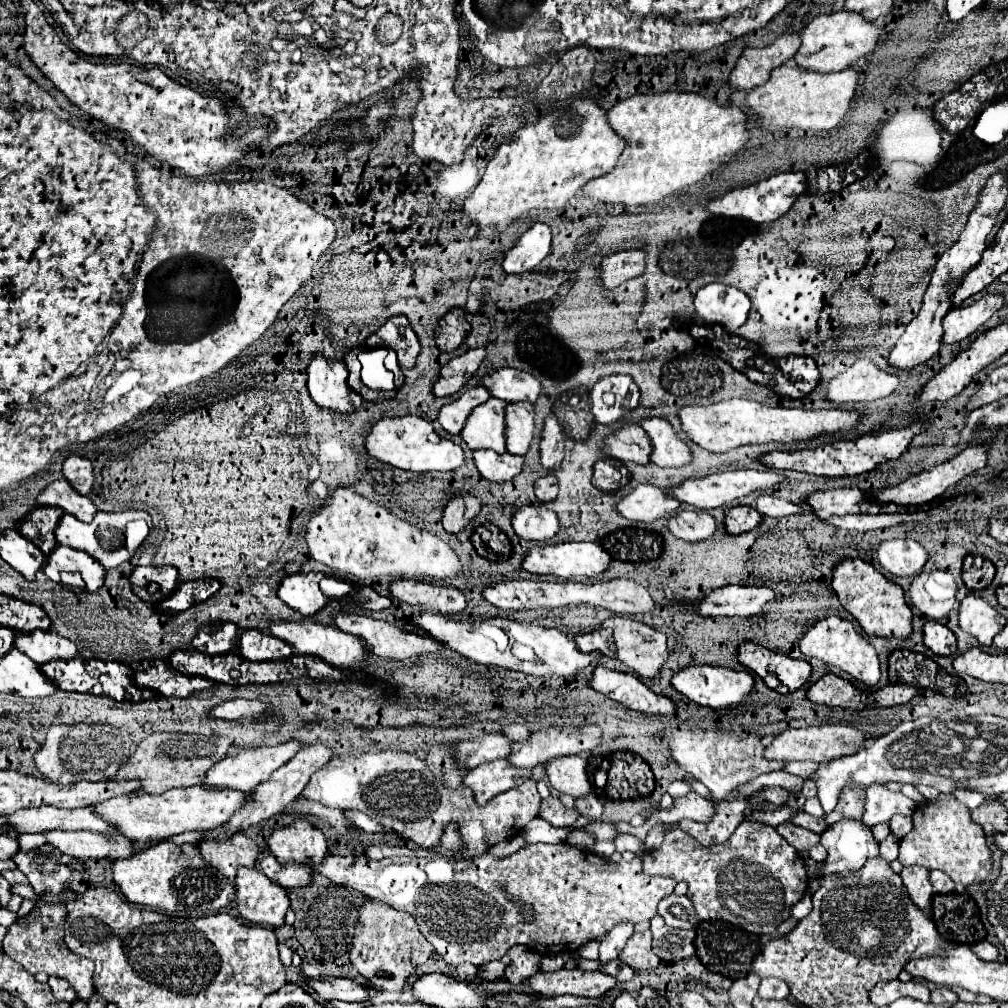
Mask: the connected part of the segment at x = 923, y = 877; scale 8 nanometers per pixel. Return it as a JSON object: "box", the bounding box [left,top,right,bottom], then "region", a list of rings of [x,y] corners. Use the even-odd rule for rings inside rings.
{"box":[901,866,933,910],"region":[[[907,866],[901,870],[901,878],[903,878],[903,884],[905,884],[913,904],[917,904],[917,908],[921,908],[921,910],[931,908],[933,890],[931,890],[931,882],[929,882],[929,870],[925,870],[921,866]]]}

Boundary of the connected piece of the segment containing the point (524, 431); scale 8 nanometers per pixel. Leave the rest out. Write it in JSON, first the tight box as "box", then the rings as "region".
{"box":[505,402,535,456],"region":[[[515,402],[507,404],[505,412],[507,412],[505,416],[507,452],[525,456],[535,430],[535,406],[529,402]]]}

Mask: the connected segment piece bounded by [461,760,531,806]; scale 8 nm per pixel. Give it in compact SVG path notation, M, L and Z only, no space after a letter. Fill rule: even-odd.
M495 760L495 762L487 762L487 764L481 764L473 770L469 770L463 776L461 786L469 788L473 792L473 798L477 800L477 804L485 806L493 796L497 796L509 788L515 788L529 778L531 778L531 770L515 768L507 760Z

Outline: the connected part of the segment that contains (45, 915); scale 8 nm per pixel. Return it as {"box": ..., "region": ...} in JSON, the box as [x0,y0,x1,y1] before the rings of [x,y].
{"box":[3,902,95,1000],"region":[[[39,902],[41,906],[35,906],[25,918],[19,918],[15,924],[9,926],[5,938],[3,938],[3,952],[17,960],[27,972],[39,974],[45,972],[49,976],[59,976],[65,978],[73,990],[77,992],[79,1000],[89,1000],[95,994],[93,988],[93,972],[95,964],[93,960],[87,960],[83,956],[77,956],[65,948],[63,942],[63,920],[65,920],[65,904],[61,902]]]}

